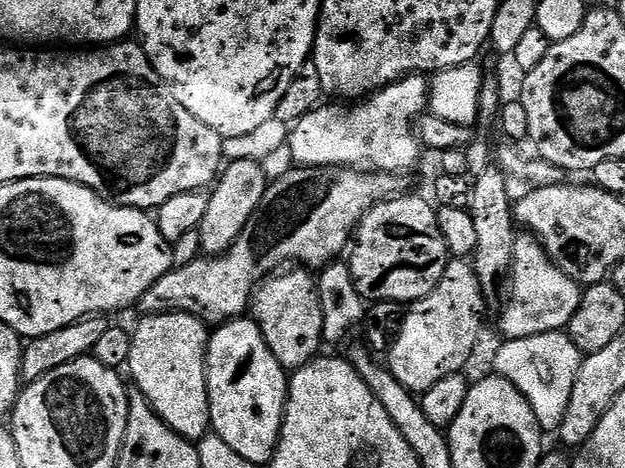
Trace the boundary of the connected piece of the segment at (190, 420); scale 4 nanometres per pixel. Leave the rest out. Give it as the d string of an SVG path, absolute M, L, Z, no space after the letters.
M161 312L159 316L149 314L141 317L138 329L133 329L132 354L128 365L129 379L135 380L137 391L146 395L146 400L154 408L154 413L176 434L191 442L205 438L211 431L210 403L206 385L206 351L210 345L211 329L199 316L187 312Z

